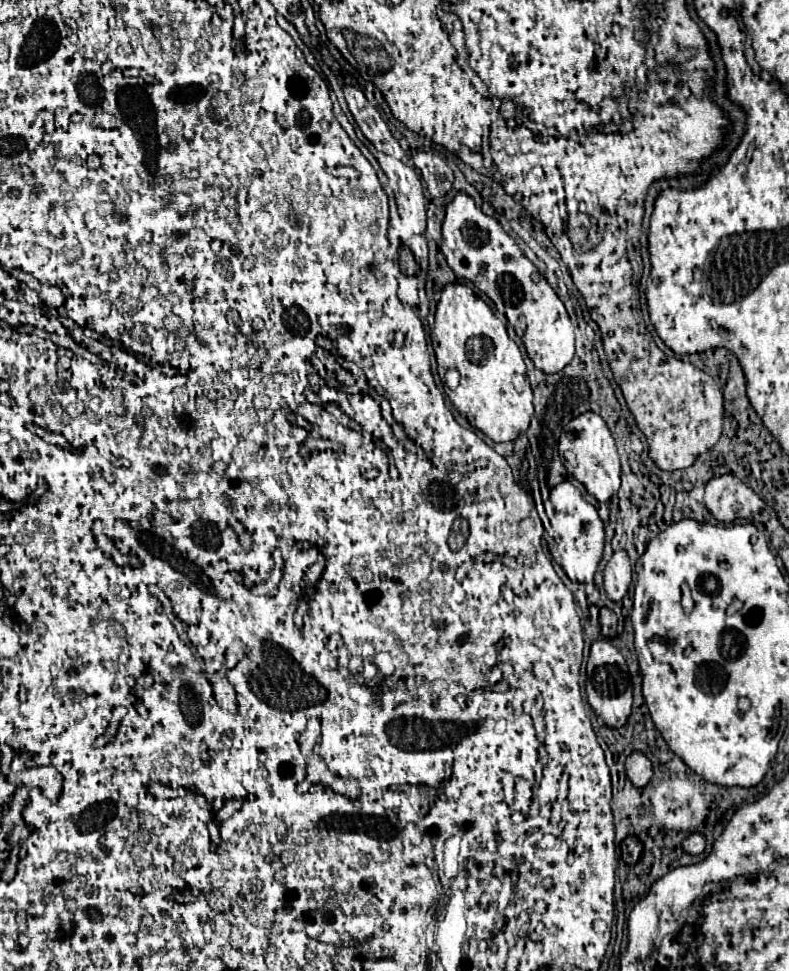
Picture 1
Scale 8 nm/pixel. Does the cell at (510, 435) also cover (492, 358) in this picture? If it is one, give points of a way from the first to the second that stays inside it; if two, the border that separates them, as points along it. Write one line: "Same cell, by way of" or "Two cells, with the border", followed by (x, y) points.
Same cell, by way of (504, 422)

